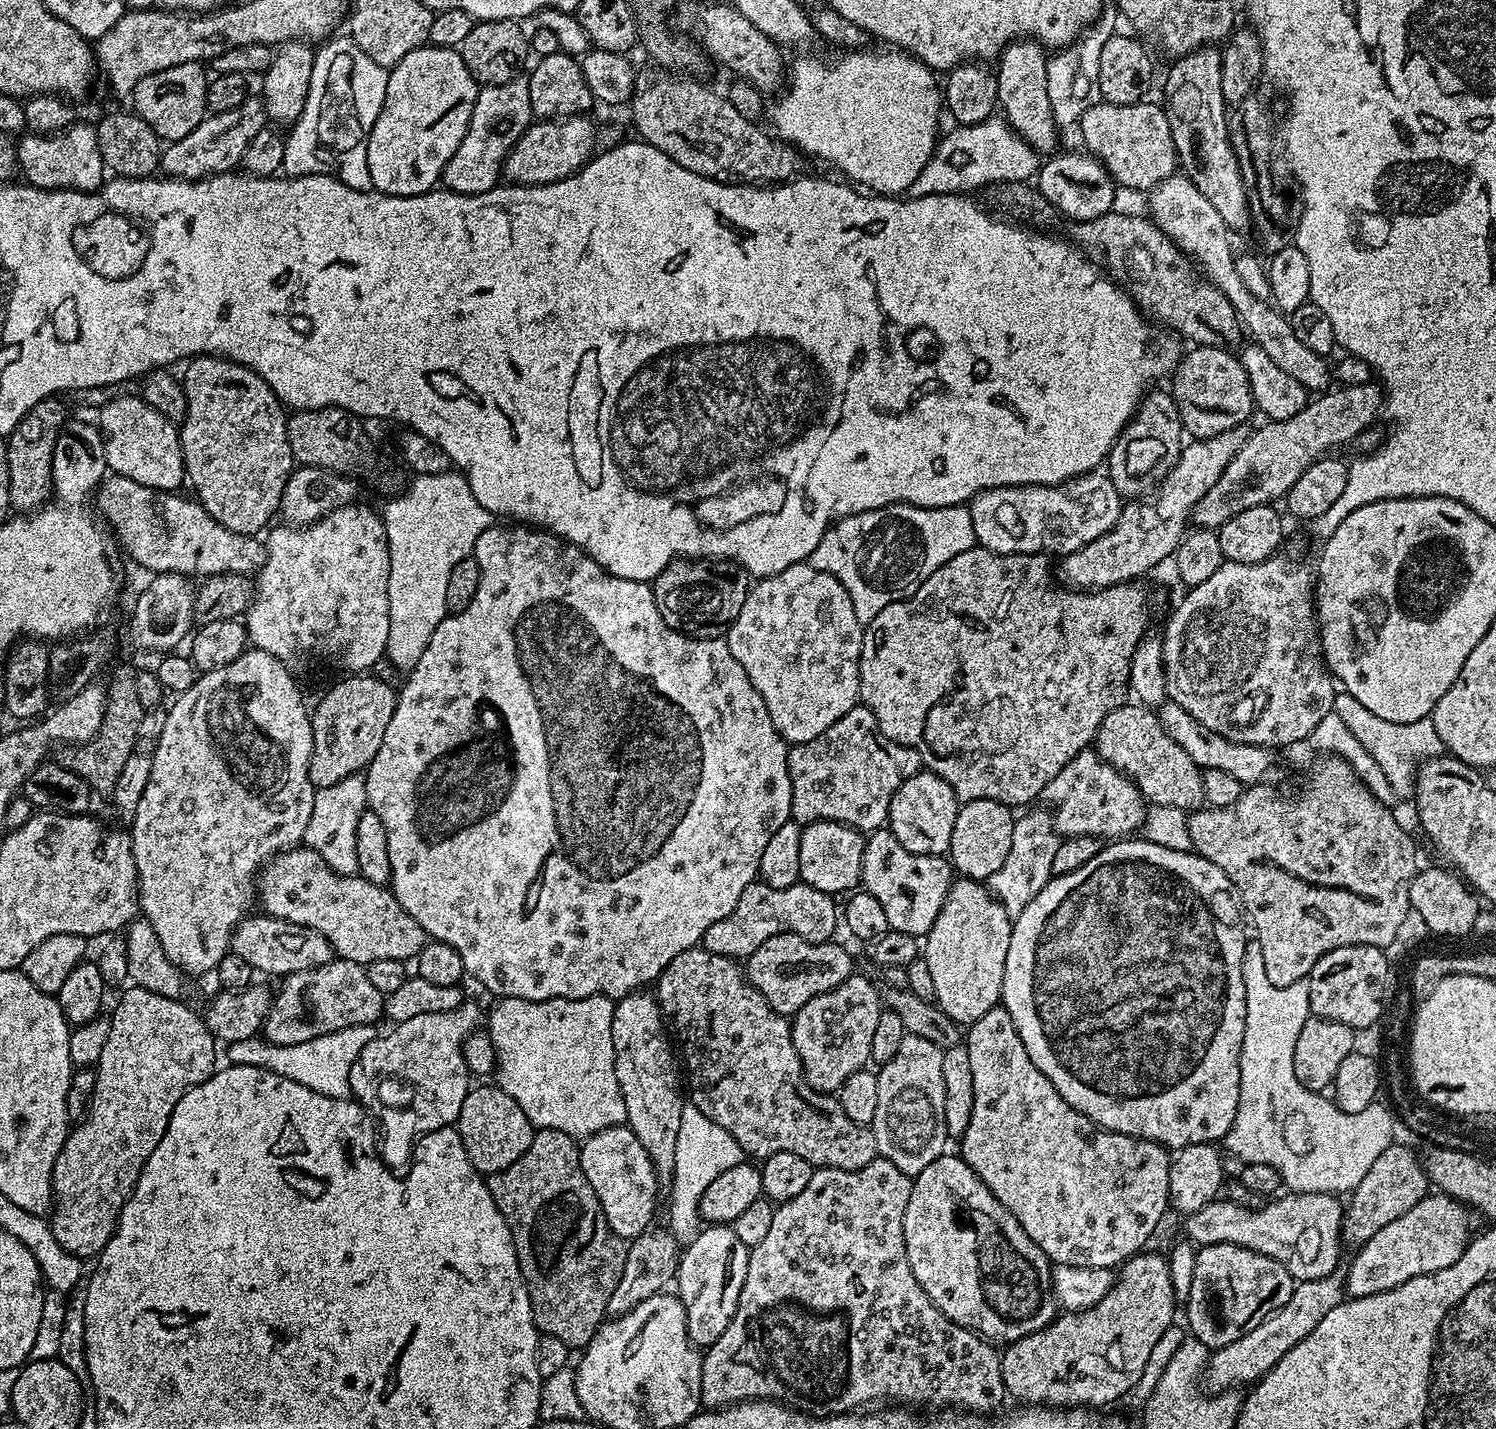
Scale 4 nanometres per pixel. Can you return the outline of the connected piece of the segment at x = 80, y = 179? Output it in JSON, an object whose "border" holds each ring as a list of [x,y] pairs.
{"border":[[[74,122],[51,136],[21,135],[16,144],[16,162],[19,171],[24,171],[23,179],[33,188],[73,188],[76,192],[94,192],[106,180],[104,159],[98,150],[96,129],[91,123]]]}

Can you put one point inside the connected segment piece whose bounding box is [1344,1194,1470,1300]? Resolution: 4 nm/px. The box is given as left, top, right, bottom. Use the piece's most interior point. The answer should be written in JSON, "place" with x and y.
{"place":[1434,1234]}

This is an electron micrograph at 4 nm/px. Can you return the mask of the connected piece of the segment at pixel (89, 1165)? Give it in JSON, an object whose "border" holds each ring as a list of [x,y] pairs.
{"border":[[[135,986],[129,989],[117,1002],[116,1009],[110,1012],[110,1038],[106,1038],[102,1058],[94,1066],[96,1085],[92,1103],[83,1120],[69,1131],[52,1171],[54,1203],[50,1223],[54,1238],[58,1238],[64,1250],[81,1258],[99,1257],[106,1242],[110,1242],[125,1200],[138,1182],[150,1154],[154,1154],[154,1146],[162,1142],[162,1134],[170,1122],[174,1106],[178,1106],[182,1094],[206,1082],[218,1068],[218,1041],[199,1011],[196,1013],[187,1008],[183,999],[174,996],[154,994]]]}

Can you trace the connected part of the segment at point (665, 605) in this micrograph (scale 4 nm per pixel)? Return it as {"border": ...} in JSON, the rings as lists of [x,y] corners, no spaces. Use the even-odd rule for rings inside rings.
{"border":[[[708,558],[703,561],[704,569],[701,570],[699,563],[692,562],[688,572],[680,572],[679,563],[668,564],[656,575],[654,583],[651,585],[652,593],[658,606],[658,614],[675,632],[685,633],[693,638],[708,638],[713,635],[712,628],[723,629],[732,624],[734,618],[738,618],[738,610],[742,610],[742,602],[746,602],[748,589],[750,587],[750,577],[739,564],[732,563],[731,560],[718,560]]]}

